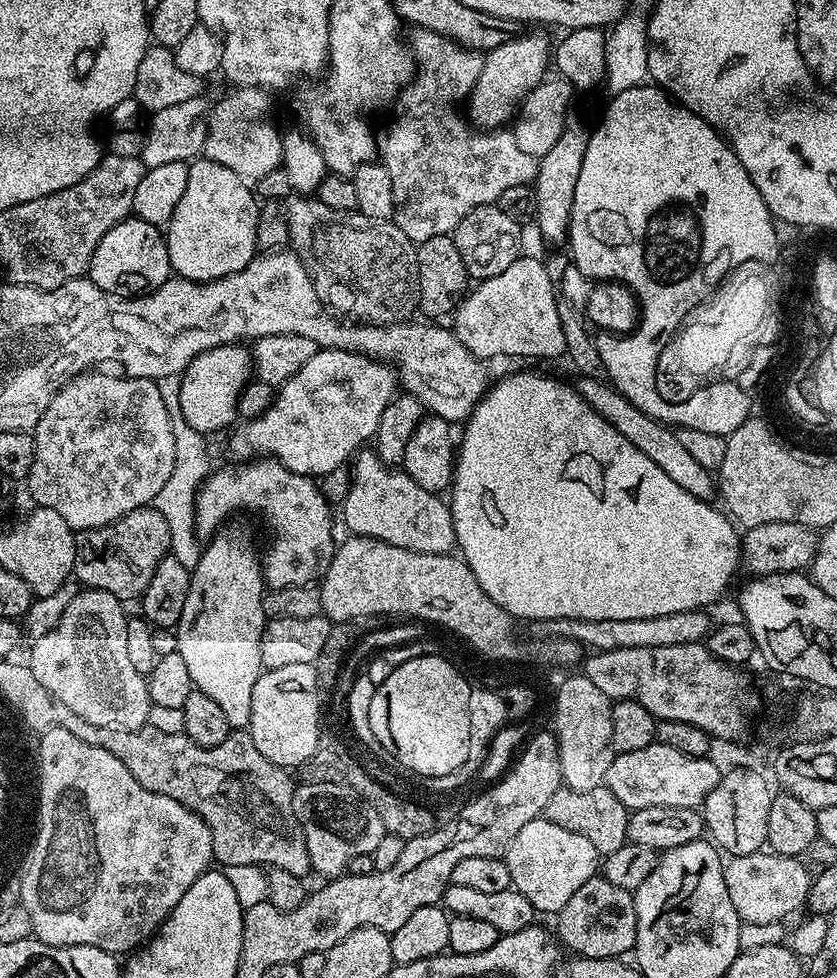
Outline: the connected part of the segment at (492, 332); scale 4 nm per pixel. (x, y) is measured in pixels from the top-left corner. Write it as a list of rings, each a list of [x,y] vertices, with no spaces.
[[[521,255],[519,260],[510,262],[505,272],[479,281],[475,287],[454,311],[454,333],[470,354],[485,362],[491,362],[495,356],[533,356],[536,360],[548,360],[551,356],[565,355],[562,322],[554,302],[556,291],[543,259]]]

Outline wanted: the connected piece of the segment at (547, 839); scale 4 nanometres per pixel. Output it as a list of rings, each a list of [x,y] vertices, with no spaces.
[[[543,818],[526,822],[526,826],[518,830],[518,834],[506,849],[506,859],[512,888],[530,898],[540,914],[559,913],[566,906],[566,902],[570,902],[574,890],[578,890],[582,882],[598,872],[598,853],[594,845],[586,842],[582,834],[562,830],[562,826],[554,826],[554,822]]]

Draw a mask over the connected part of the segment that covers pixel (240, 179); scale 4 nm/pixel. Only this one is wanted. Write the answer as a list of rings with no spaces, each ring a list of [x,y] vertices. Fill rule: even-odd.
[[[196,158],[188,164],[186,190],[166,225],[168,253],[173,273],[182,280],[197,280],[205,284],[207,280],[221,280],[230,274],[238,274],[258,254],[256,235],[258,234],[258,196],[243,176],[234,174],[226,166],[207,158]]]

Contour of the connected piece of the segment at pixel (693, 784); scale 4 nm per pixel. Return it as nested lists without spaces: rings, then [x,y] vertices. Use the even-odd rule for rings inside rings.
[[[653,742],[650,746],[642,746],[642,750],[613,755],[604,784],[608,792],[629,810],[646,806],[699,809],[721,775],[722,768],[708,756],[687,756],[670,746]]]

